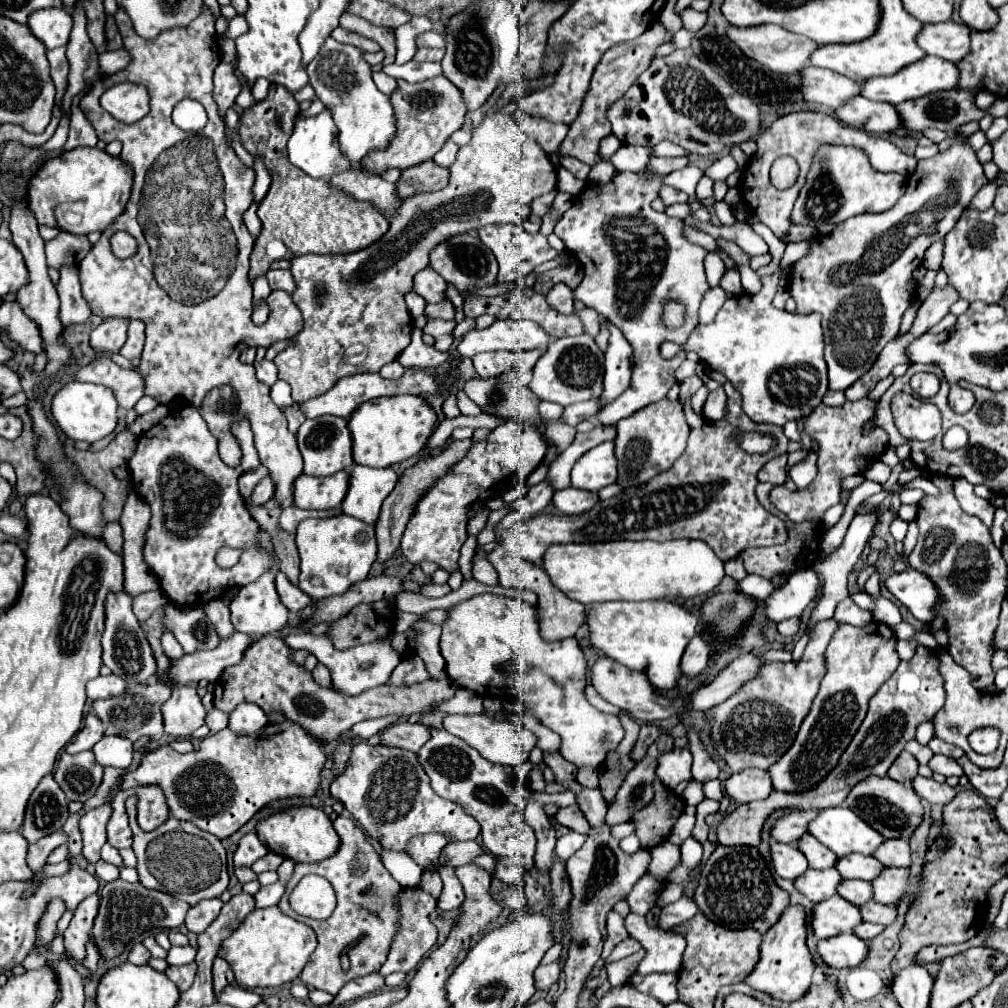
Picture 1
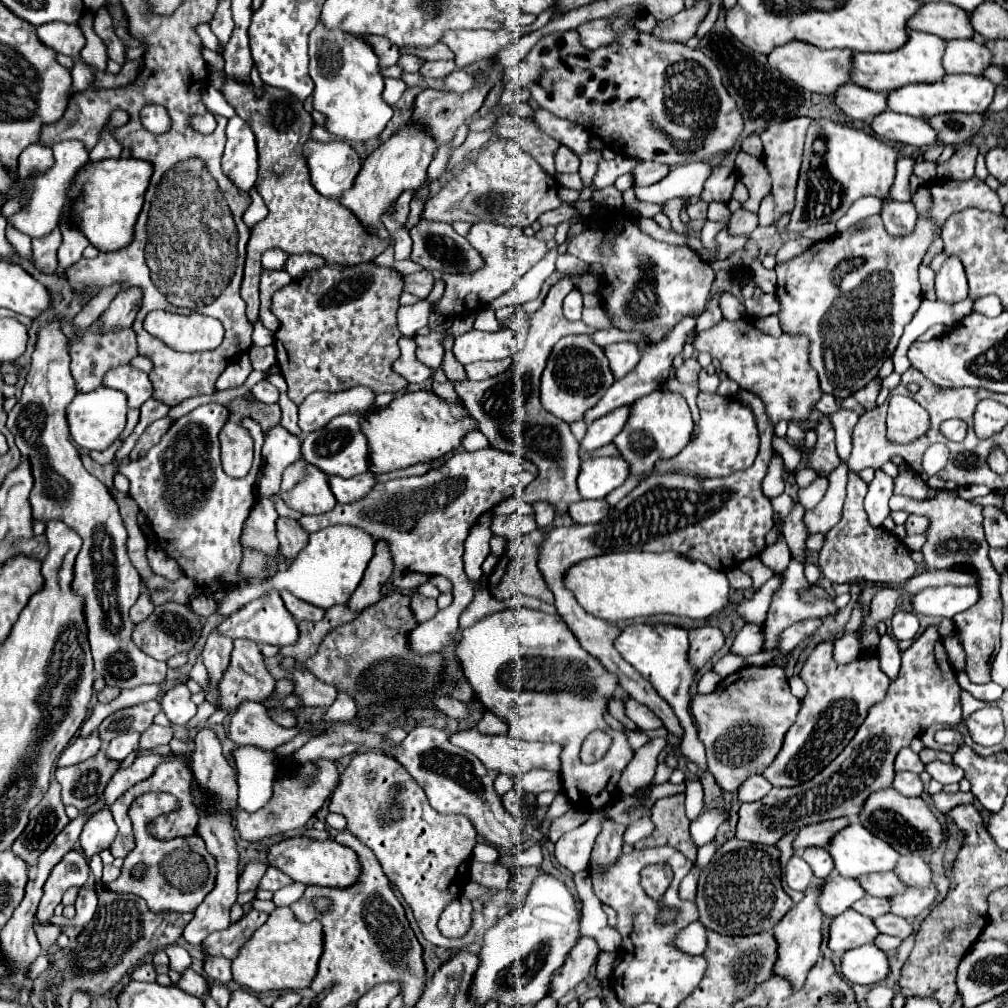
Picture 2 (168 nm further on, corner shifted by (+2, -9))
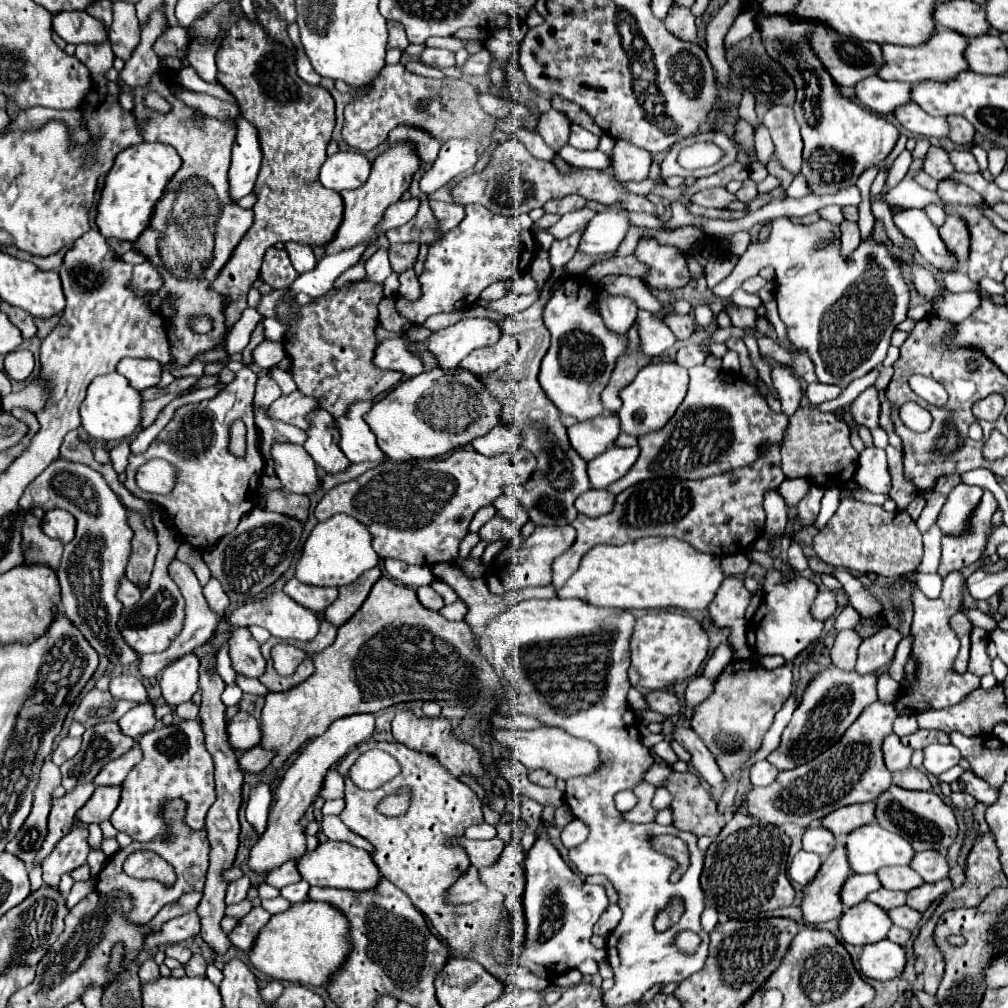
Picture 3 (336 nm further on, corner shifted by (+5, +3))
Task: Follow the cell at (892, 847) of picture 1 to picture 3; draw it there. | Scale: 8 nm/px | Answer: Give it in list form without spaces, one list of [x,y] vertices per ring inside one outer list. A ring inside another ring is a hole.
[[[922,850],[914,854],[914,862],[910,862],[910,868],[916,870],[926,882],[938,882],[948,876],[948,864],[942,854],[936,850]]]

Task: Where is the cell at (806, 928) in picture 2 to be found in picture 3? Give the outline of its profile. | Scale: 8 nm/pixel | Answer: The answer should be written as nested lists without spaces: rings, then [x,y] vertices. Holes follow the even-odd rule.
[[[838,842],[834,852],[822,862],[814,882],[802,890],[804,898],[800,902],[800,910],[804,926],[816,926],[832,918],[840,918],[842,902],[838,892],[850,874],[852,870],[846,860],[844,842]]]

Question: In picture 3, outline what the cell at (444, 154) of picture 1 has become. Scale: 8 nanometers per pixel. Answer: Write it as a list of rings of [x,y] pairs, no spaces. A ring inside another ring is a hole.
[[[380,248],[366,262],[366,280],[384,282],[390,274],[392,274],[392,270],[390,270],[390,252],[388,252],[388,248]]]

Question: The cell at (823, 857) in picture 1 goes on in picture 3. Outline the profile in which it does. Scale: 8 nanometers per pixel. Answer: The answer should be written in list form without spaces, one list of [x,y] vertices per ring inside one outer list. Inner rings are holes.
[[[812,826],[804,832],[802,846],[804,846],[804,850],[826,858],[830,854],[830,850],[834,850],[834,846],[836,846],[836,836],[820,826]]]

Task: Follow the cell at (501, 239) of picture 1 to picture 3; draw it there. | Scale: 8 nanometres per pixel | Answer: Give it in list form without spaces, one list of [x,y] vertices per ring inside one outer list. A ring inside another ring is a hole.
[[[468,204],[464,220],[450,230],[440,242],[428,248],[428,260],[424,264],[424,274],[420,276],[422,298],[418,302],[406,302],[396,298],[398,312],[406,316],[412,324],[422,324],[428,316],[438,312],[466,310],[474,306],[476,298],[484,288],[500,280],[514,280],[524,274],[530,260],[536,254],[534,236],[526,234],[528,242],[522,242],[522,228],[512,216],[492,214],[480,204]],[[518,258],[518,268],[516,268]]]

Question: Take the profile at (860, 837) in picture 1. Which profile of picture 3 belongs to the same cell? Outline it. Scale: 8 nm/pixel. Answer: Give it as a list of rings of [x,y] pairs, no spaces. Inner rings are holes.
[[[872,822],[846,836],[846,854],[854,874],[872,874],[882,866],[910,864],[914,850],[902,836]]]

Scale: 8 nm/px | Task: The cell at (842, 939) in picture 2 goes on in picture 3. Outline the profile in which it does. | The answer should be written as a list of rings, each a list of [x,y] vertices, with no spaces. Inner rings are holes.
[[[868,900],[848,908],[838,920],[838,930],[842,934],[842,940],[854,946],[864,946],[870,942],[884,940],[890,926],[892,922],[888,914],[880,906]]]

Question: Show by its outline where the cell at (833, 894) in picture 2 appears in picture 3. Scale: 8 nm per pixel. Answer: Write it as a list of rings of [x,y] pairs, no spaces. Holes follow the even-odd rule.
[[[854,874],[854,876],[850,876],[848,882],[844,882],[842,894],[840,894],[844,908],[850,908],[850,906],[866,900],[866,896],[870,892],[878,890],[880,886],[882,884],[880,884],[880,880],[878,880],[876,874],[862,874],[862,876]]]

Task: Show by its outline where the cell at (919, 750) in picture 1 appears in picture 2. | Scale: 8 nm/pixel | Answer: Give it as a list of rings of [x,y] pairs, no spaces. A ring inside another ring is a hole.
[[[903,748],[903,750],[899,750],[899,754],[895,758],[895,770],[897,772],[909,770],[909,772],[921,774],[925,770],[925,764],[919,760],[919,756],[911,748]]]

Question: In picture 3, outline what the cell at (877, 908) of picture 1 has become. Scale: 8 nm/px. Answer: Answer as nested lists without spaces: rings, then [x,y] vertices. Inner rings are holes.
[[[898,906],[894,910],[888,912],[890,914],[890,920],[894,926],[900,926],[900,928],[906,928],[906,930],[912,930],[918,926],[920,922],[920,912],[912,910],[910,906]]]

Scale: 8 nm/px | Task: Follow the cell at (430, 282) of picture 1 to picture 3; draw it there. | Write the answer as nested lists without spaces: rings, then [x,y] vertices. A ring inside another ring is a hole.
[[[390,244],[390,264],[396,274],[414,268],[418,260],[418,244]]]

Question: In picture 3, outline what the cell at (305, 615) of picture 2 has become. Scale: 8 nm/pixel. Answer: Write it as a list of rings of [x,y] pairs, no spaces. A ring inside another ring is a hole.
[[[296,578],[288,580],[284,586],[284,592],[298,602],[300,606],[312,610],[312,612],[324,612],[338,596],[336,588],[318,588],[318,586],[308,586],[298,582]]]

